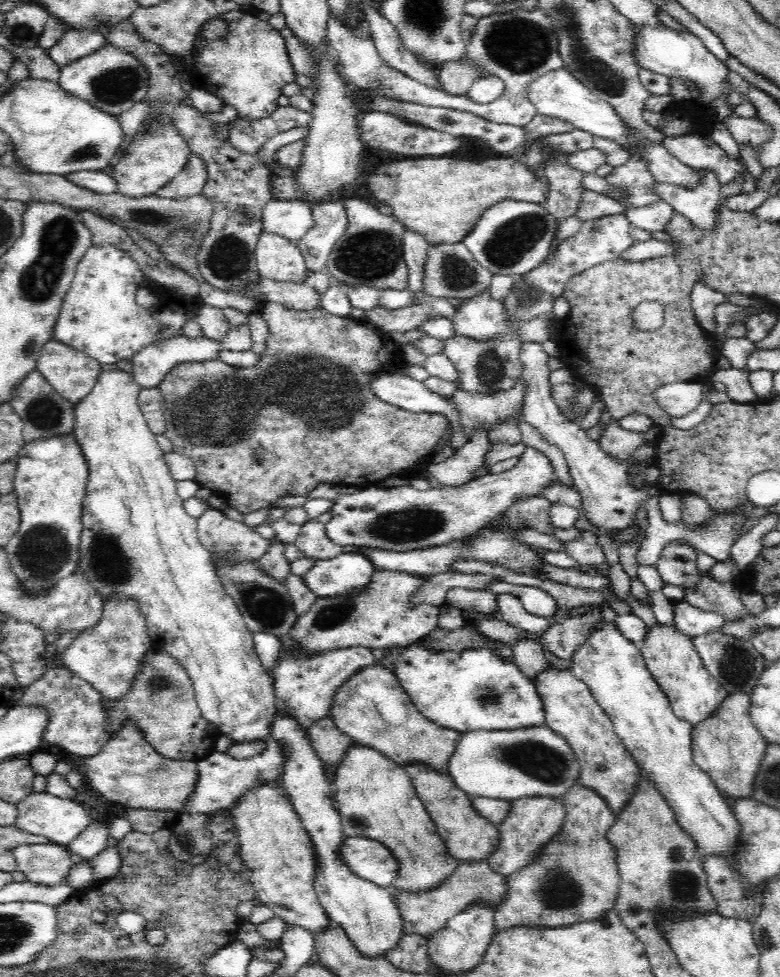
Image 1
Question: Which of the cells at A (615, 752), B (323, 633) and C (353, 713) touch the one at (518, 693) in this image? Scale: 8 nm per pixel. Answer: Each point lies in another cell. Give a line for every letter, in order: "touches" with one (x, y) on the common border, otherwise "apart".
A: touches (540, 698)
B: touches (411, 643)
C: touches (419, 710)

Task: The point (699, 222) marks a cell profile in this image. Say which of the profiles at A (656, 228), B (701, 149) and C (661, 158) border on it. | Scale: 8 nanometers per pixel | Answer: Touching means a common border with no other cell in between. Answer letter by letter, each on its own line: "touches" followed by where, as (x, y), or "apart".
A: touches (670, 204)
B: touches (713, 177)
C: touches (685, 187)

